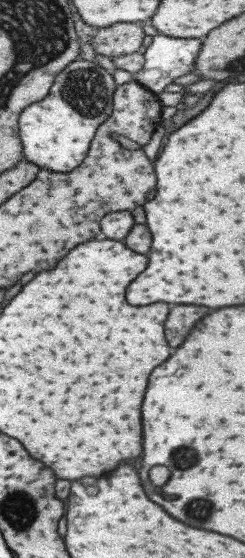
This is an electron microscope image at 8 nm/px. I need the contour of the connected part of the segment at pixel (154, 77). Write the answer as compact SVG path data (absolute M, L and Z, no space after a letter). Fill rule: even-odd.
M158 33L152 38L142 70L135 80L154 93L160 93L172 80L196 71L196 58L202 50L202 39L171 38Z

